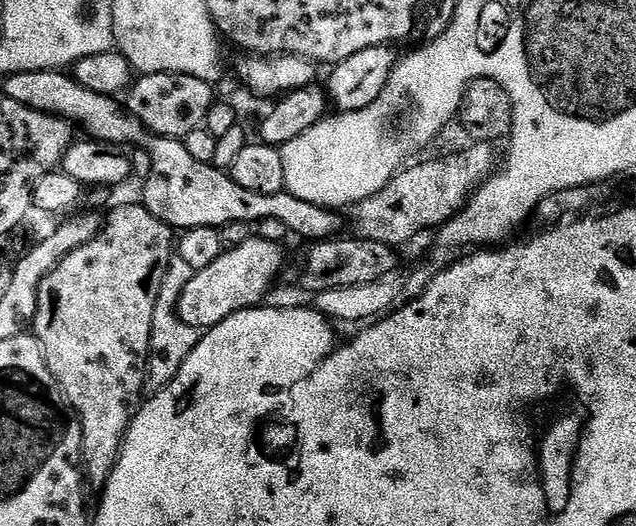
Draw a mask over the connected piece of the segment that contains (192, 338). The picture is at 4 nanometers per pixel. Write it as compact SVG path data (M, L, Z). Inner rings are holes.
M176 254L169 260L167 274L163 274L163 286L159 290L159 298L155 302L149 365L145 371L145 386L150 393L161 391L173 381L175 374L179 374L187 354L191 354L191 350L197 345L198 329L187 326L187 322L183 322L183 318L179 318L177 313L179 298L183 294L183 286L187 286L187 282L191 282L193 274L191 266L187 266L187 262L183 262L183 258L179 258Z

